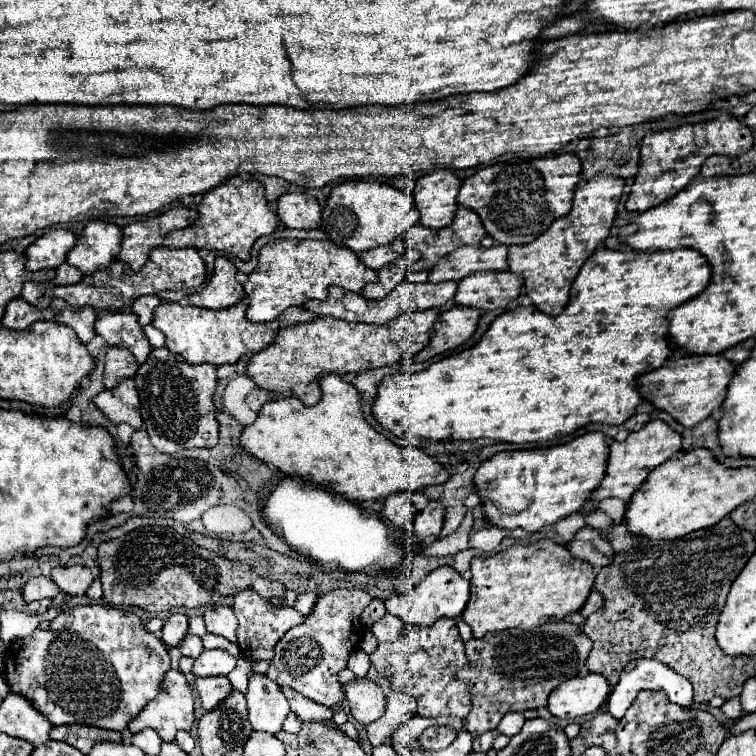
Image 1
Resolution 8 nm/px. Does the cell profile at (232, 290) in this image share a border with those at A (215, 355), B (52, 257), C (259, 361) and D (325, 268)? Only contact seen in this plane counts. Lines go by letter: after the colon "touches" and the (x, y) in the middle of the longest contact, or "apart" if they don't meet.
A: touches (216, 309)
B: apart
C: apart
D: touches (245, 292)

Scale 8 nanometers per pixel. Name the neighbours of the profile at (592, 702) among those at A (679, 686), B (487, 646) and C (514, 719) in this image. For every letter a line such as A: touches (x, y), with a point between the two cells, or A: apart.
A: touches (608, 696)
B: touches (557, 686)
C: apart

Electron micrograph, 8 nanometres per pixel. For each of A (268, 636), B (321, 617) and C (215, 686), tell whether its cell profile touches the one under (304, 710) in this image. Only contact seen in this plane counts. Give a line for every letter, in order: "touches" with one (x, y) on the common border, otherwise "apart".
A: apart
B: touches (308, 698)
C: apart

